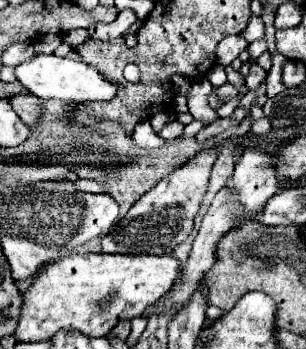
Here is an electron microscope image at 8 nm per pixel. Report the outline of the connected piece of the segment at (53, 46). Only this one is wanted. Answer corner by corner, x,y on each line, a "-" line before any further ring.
48,34
42,36
35,42
35,54
53,54
61,42
62,37
59,35

